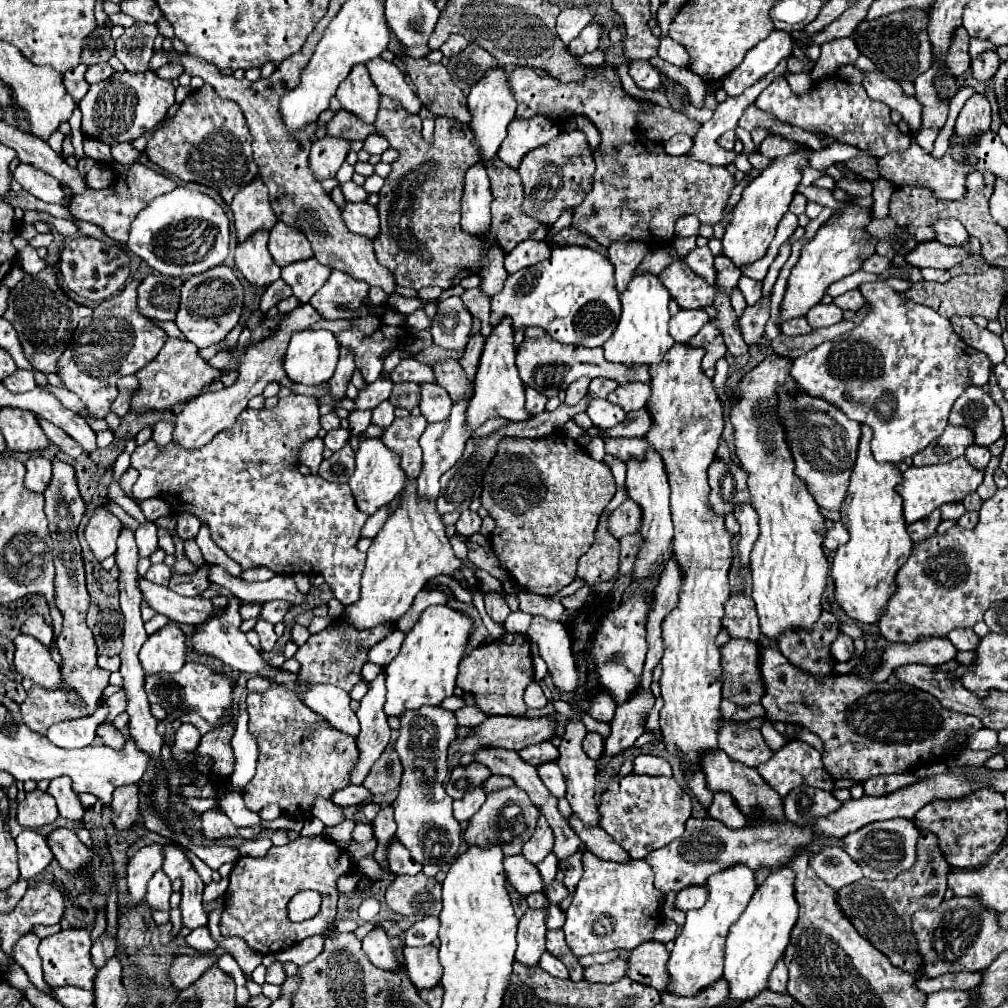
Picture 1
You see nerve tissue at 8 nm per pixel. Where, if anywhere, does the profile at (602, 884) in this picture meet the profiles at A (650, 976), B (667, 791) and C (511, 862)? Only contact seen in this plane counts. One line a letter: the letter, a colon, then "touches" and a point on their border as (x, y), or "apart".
A: touches (640, 944)
B: touches (637, 859)
C: apart

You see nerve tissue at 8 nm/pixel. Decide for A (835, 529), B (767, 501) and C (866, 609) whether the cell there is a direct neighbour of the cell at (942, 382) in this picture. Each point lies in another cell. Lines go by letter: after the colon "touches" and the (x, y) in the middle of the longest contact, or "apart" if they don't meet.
A: apart
B: touches (792, 377)
C: touches (870, 448)

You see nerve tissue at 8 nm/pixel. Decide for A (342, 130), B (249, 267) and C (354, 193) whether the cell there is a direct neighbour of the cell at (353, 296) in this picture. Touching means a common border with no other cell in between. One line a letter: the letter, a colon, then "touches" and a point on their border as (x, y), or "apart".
A: apart
B: apart
C: apart

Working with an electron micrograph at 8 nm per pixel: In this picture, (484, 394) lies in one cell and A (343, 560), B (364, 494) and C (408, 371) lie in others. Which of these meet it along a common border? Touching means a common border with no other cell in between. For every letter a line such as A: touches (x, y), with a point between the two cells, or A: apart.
A: apart
B: apart
C: apart

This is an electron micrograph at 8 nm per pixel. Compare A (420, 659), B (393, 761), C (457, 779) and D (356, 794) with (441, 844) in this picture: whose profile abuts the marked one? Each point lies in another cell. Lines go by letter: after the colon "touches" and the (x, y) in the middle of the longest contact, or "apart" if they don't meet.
A: touches (419, 707)
B: touches (399, 758)
C: touches (445, 789)
D: apart

